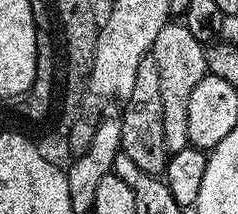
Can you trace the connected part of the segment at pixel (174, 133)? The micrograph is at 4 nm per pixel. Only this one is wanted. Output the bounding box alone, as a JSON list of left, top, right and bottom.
[151,22,207,154]

